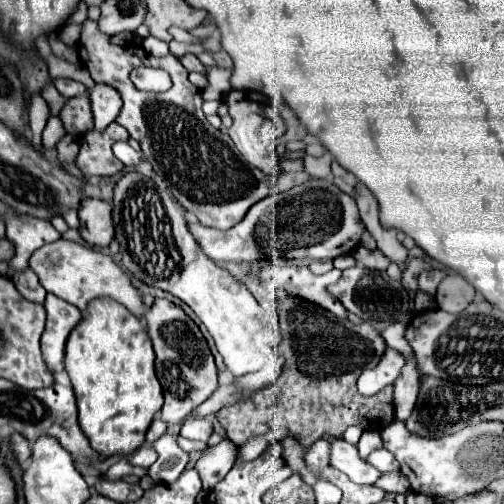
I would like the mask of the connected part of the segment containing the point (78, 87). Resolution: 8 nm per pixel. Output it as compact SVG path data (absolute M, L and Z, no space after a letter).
M57 78L55 80L55 88L65 96L65 98L75 98L75 96L81 96L87 92L85 84L81 82L73 82L69 78Z

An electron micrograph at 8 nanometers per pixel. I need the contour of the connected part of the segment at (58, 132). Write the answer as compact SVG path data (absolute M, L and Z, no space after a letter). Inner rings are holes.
M49 116L47 126L43 130L43 146L45 148L55 148L55 144L59 142L59 138L65 134L65 128L61 124L61 120L57 116Z

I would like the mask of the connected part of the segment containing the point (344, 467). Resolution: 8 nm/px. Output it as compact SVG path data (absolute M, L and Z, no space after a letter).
M331 438L331 466L341 470L343 474L349 476L351 482L355 484L375 484L381 476L381 472L365 462L357 448L347 444L343 438Z

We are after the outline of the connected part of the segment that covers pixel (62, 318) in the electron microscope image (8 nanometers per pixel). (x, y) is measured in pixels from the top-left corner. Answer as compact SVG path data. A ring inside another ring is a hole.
M47 294L45 310L47 310L47 324L41 336L43 360L51 372L61 372L65 342L71 330L79 324L81 312L75 306L69 306L65 300L57 298L55 294Z

